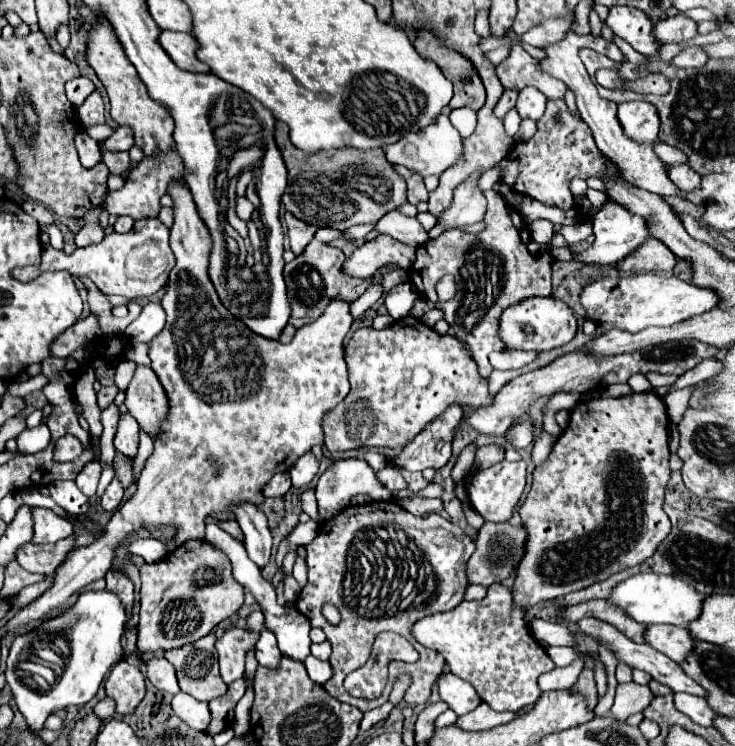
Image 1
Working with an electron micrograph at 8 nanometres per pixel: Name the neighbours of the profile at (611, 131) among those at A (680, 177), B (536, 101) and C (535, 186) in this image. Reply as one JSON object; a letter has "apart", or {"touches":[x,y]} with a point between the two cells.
{"A":{"touches":[680,188]},"B":"apart","C":{"touches":[597,145]}}

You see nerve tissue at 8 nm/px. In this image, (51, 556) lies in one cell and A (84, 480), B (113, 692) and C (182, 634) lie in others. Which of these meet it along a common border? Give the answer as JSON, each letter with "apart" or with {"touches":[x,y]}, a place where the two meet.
{"A":"apart","B":"apart","C":"apart"}

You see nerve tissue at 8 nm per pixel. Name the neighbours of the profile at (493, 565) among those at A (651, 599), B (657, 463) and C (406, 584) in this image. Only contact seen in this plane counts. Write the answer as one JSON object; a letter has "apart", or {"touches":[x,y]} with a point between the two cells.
{"A":"apart","B":{"touches":[524,549]},"C":{"touches":[467,563]}}

